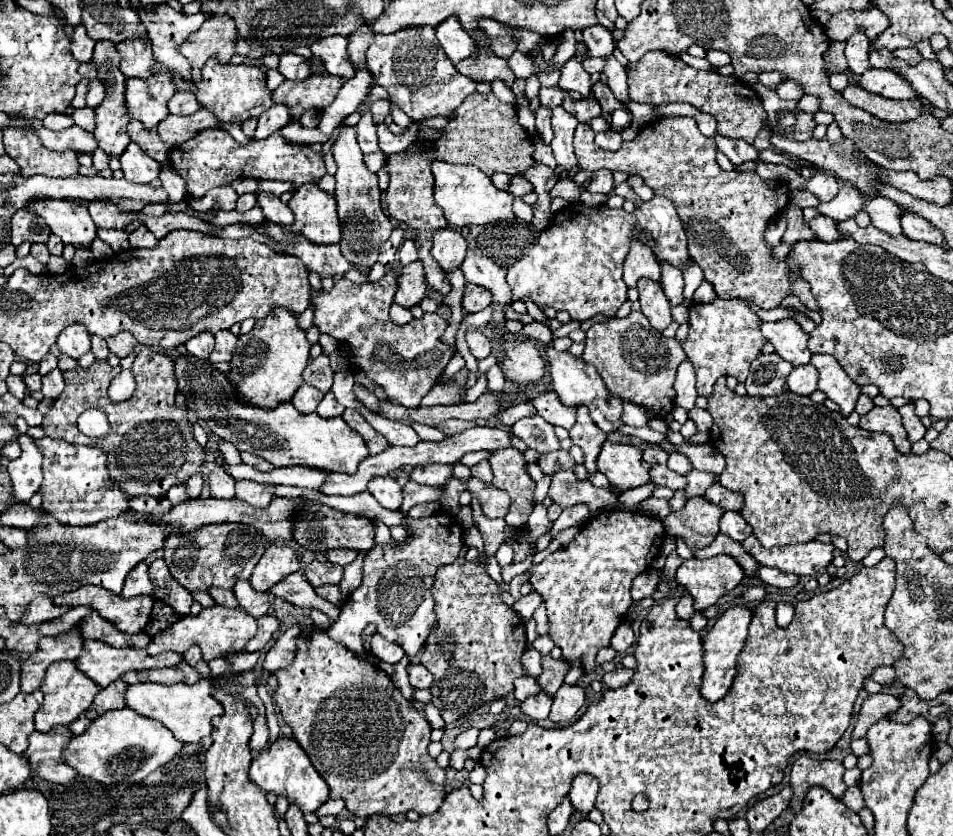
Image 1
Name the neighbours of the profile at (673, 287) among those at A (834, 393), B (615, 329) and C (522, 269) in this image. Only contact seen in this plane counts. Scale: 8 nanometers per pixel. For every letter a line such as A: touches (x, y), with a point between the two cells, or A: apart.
A: apart
B: apart
C: touches (670, 264)

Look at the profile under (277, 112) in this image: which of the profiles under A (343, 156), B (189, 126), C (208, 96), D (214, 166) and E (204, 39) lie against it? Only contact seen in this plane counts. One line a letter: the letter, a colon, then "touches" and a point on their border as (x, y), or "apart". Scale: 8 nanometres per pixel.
A: apart
B: apart
C: touches (264, 111)
D: touches (268, 136)
E: apart

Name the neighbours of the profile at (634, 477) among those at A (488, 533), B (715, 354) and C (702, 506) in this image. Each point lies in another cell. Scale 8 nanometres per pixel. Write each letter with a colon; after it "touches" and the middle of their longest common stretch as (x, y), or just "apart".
A: apart
B: apart
C: apart

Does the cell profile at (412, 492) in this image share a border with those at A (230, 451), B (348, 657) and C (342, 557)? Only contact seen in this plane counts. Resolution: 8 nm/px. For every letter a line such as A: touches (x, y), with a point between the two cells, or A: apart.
A: apart
B: apart
C: apart

